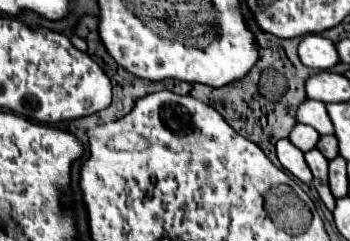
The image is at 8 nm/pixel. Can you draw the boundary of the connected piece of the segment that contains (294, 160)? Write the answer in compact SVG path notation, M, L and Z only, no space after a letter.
M289 139L277 141L277 157L279 157L281 165L287 171L291 171L297 179L301 179L307 185L313 181L313 173L309 173L309 167L305 165L305 153L301 149L297 149Z

